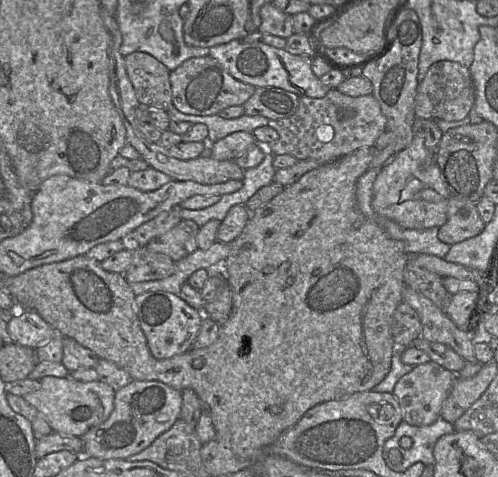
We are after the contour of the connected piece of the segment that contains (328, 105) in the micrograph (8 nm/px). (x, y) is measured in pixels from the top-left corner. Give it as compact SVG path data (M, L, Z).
M330 89L322 98L300 97L298 109L292 116L269 120L268 125L279 134L276 143L264 146L274 156L286 154L297 160L311 159L325 164L360 148L373 147L386 130L386 118L372 94L351 97Z

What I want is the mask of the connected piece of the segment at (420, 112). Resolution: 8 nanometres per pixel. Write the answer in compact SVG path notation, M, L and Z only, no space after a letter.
M438 61L430 66L418 85L414 103L415 117L459 121L469 115L474 103L475 86L469 68L455 61Z

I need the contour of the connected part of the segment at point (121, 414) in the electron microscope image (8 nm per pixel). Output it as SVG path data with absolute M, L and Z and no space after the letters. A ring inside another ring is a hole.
M133 380L115 392L114 409L108 419L89 429L81 437L84 444L82 455L99 459L127 459L150 446L158 436L170 429L180 418L181 406L182 395L180 391L159 381Z

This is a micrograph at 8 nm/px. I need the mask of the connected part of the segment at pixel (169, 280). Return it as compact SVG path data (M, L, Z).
M216 241L206 250L197 249L176 263L174 273L162 280L137 282L130 284L133 293L138 296L151 291L167 291L179 295L181 287L189 277L200 269L220 270L230 253L230 245Z

